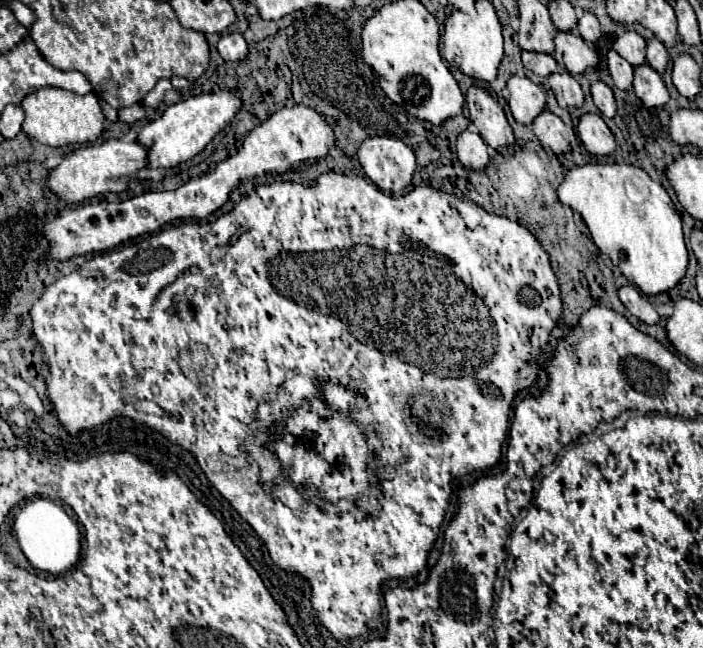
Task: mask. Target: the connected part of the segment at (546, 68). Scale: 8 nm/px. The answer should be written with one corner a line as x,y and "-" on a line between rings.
523,51
523,65
537,73
537,75
543,75
547,77
549,73
555,73
557,71
557,63
553,59
553,55
549,53
535,53
535,51

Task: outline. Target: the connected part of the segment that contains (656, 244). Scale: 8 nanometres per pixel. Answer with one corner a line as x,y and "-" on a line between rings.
585,163
573,167
557,189
559,201
581,213
591,239
645,295
675,287
687,269
681,217
667,191
643,169
627,163

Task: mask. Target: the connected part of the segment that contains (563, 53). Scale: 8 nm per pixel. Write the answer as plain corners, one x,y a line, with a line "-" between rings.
557,31
555,35
555,59
559,65
575,75
583,73
587,67
597,65
597,53
585,43
585,39
571,31

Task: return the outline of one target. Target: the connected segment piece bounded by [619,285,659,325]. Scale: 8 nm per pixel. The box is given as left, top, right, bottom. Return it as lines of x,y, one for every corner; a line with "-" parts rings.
625,285
619,289
619,299
621,303
627,307
627,311
631,311
639,321
647,323
647,325
655,325
659,323
659,315
653,309
653,305
647,301
645,295
641,295
633,285

